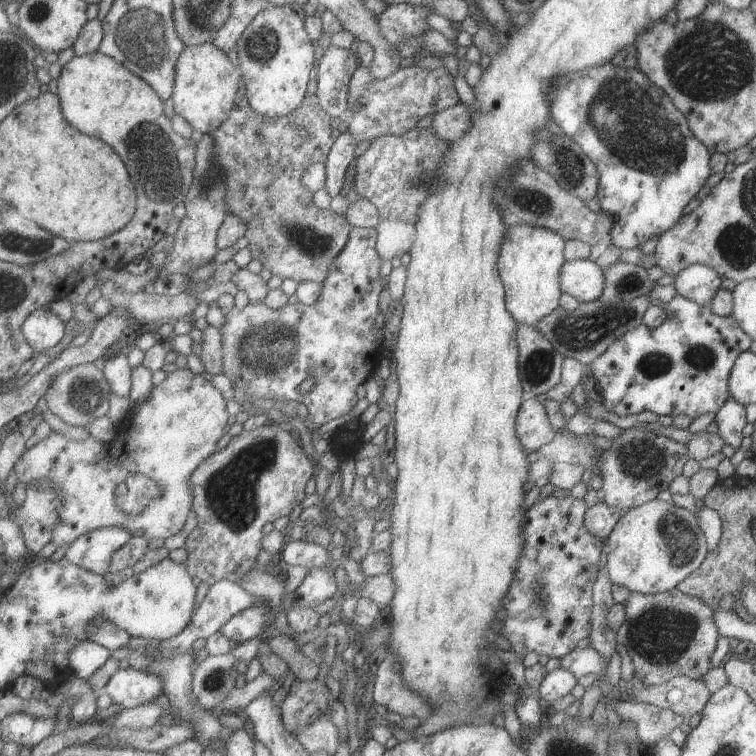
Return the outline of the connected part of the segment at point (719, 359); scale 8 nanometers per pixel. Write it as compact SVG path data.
M675 295L664 307L666 317L659 326L647 328L643 323L637 325L614 340L605 352L588 364L590 375L601 392L602 404L617 416L631 416L649 410L659 415L683 415L694 419L705 413L715 414L730 397L728 378L731 367L741 352L749 351L752 338L743 332L731 315L716 315L709 307L699 306L681 295Z

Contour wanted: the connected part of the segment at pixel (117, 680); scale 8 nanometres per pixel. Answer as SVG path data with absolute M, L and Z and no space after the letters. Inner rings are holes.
M129 666L119 669L101 692L109 694L113 702L123 709L134 709L152 703L157 696L164 694L164 678L157 673Z

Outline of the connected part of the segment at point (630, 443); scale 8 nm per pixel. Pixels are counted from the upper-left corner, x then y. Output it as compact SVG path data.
M642 423L621 429L621 433L609 442L606 449L596 451L591 469L602 480L598 491L600 500L607 506L618 506L623 510L655 499L660 490L667 489L675 477L681 476L683 465L690 458L684 444L655 434Z

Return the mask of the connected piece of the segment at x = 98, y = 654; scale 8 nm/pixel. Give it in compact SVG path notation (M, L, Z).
M93 640L79 643L74 648L71 664L73 675L86 681L111 658L111 651Z

